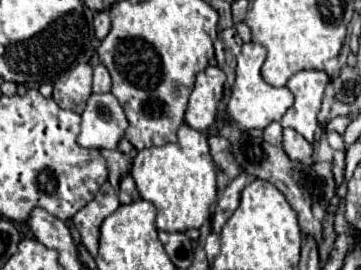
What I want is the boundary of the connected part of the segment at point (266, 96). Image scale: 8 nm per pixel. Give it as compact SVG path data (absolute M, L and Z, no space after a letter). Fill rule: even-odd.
M249 42L249 44L243 44L241 56L237 58L237 80L231 90L231 98L227 102L227 114L243 130L255 130L255 128L263 130L271 122L279 122L283 114L293 106L293 100L295 100L289 88L275 88L261 78L261 66L265 62L265 54L267 50L261 44Z

